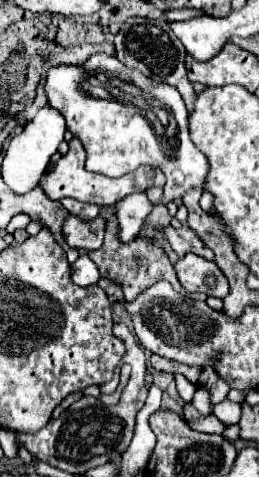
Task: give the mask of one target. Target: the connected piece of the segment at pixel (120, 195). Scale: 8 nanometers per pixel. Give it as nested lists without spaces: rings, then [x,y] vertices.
[[[71,138],[69,152],[57,162],[55,170],[45,174],[41,178],[41,182],[39,182],[43,186],[43,190],[47,190],[49,198],[61,200],[65,196],[69,196],[69,198],[77,198],[81,202],[93,202],[93,204],[103,206],[103,204],[115,204],[115,202],[123,200],[125,196],[129,196],[133,192],[147,192],[153,186],[161,186],[161,188],[165,186],[165,174],[161,174],[159,168],[151,170],[149,166],[141,166],[141,168],[137,168],[137,170],[133,170],[133,172],[129,172],[129,174],[125,174],[121,178],[109,178],[109,176],[97,174],[97,172],[85,170],[85,160],[87,160],[85,158],[85,148],[83,148],[81,140]]]

